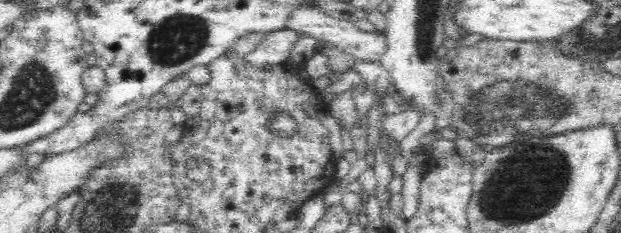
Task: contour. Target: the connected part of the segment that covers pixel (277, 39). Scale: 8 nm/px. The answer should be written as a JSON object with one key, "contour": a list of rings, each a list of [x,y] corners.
{"contour":[[[290,29],[268,33],[254,52],[241,56],[242,61],[258,70],[285,64],[297,40],[298,34]]]}

